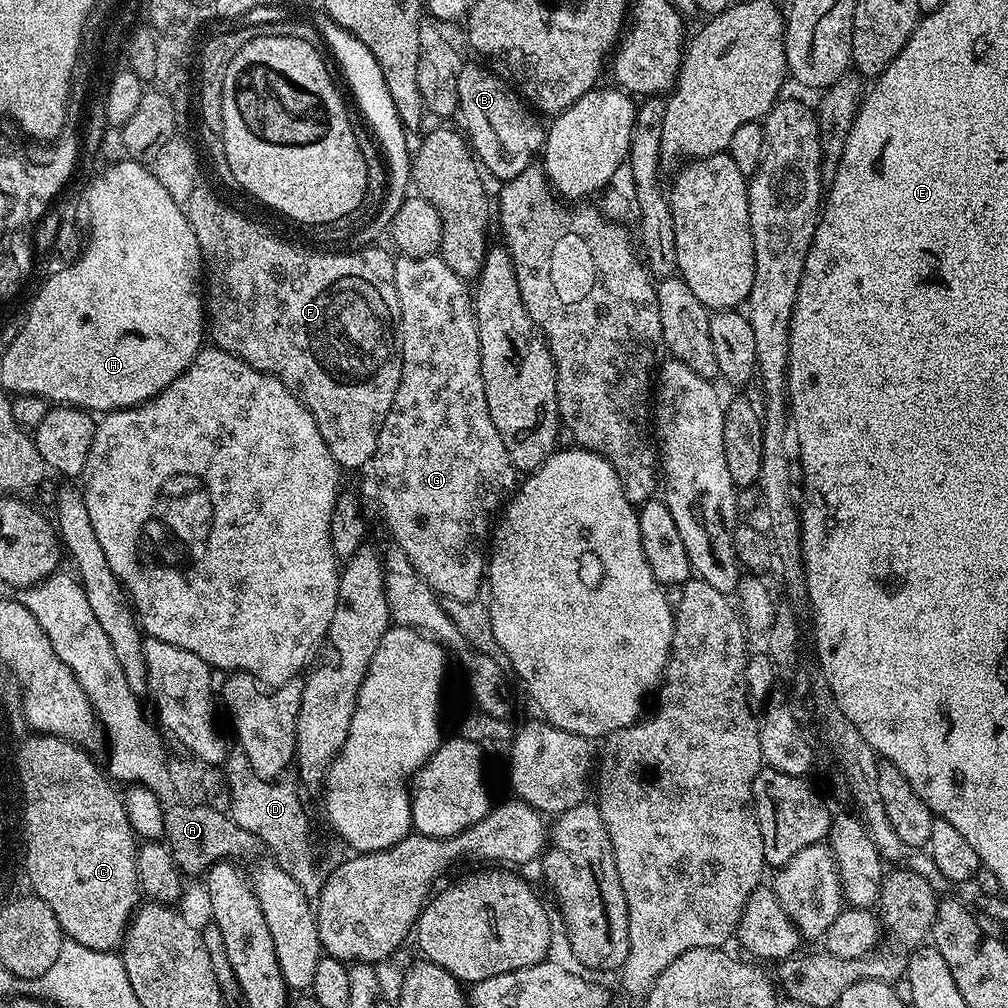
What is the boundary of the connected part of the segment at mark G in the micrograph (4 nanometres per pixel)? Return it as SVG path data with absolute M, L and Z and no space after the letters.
M439 254L426 258L397 255L395 262L402 378L390 414L382 422L370 468L376 471L380 508L396 539L395 547L410 558L414 570L418 570L437 596L471 604L486 584L486 541L493 531L494 517L516 491L518 473L510 462L510 454L506 454L502 434L498 434L490 418L482 382L474 296L469 285L446 266Z

